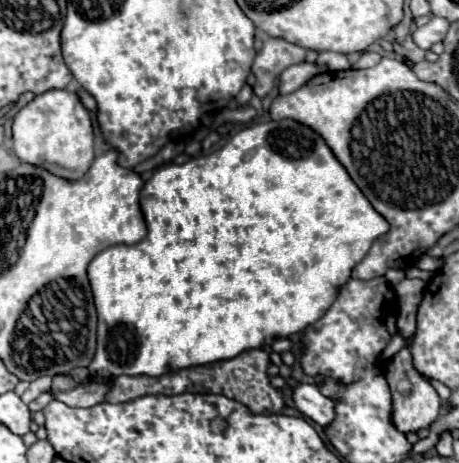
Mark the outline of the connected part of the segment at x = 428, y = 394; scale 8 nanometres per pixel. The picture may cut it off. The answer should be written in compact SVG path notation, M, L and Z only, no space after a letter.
M410 346L402 348L392 362L388 364L386 370L386 380L390 384L390 392L392 392L392 406L394 406L394 424L400 432L418 432L422 428L430 428L432 422L438 418L440 408L442 408L442 400L436 392L436 388L430 384L428 378L424 378L418 370L414 370L412 366L412 356L410 356Z

